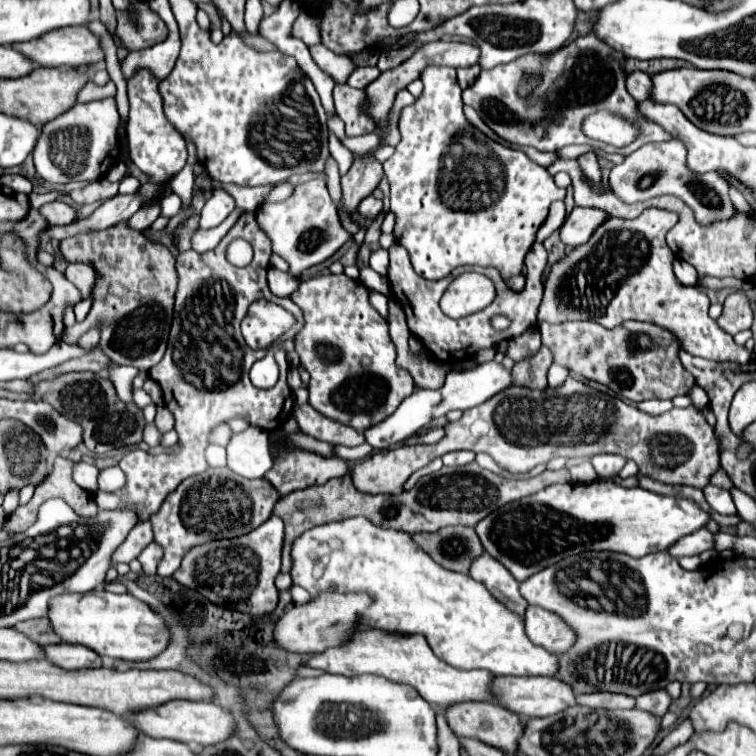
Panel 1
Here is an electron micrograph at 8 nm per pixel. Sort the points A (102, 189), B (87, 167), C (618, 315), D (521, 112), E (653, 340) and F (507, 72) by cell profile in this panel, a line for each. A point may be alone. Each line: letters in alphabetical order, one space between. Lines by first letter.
A
B
C
D F
E

